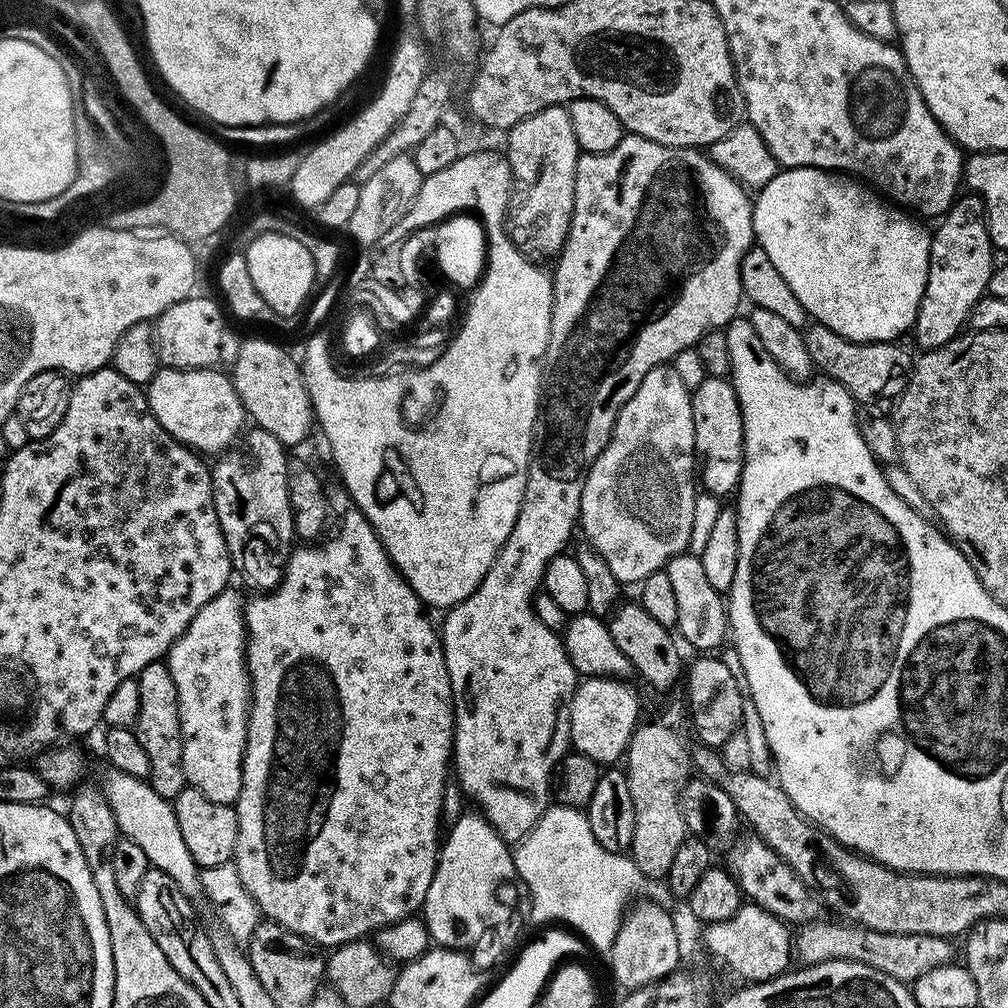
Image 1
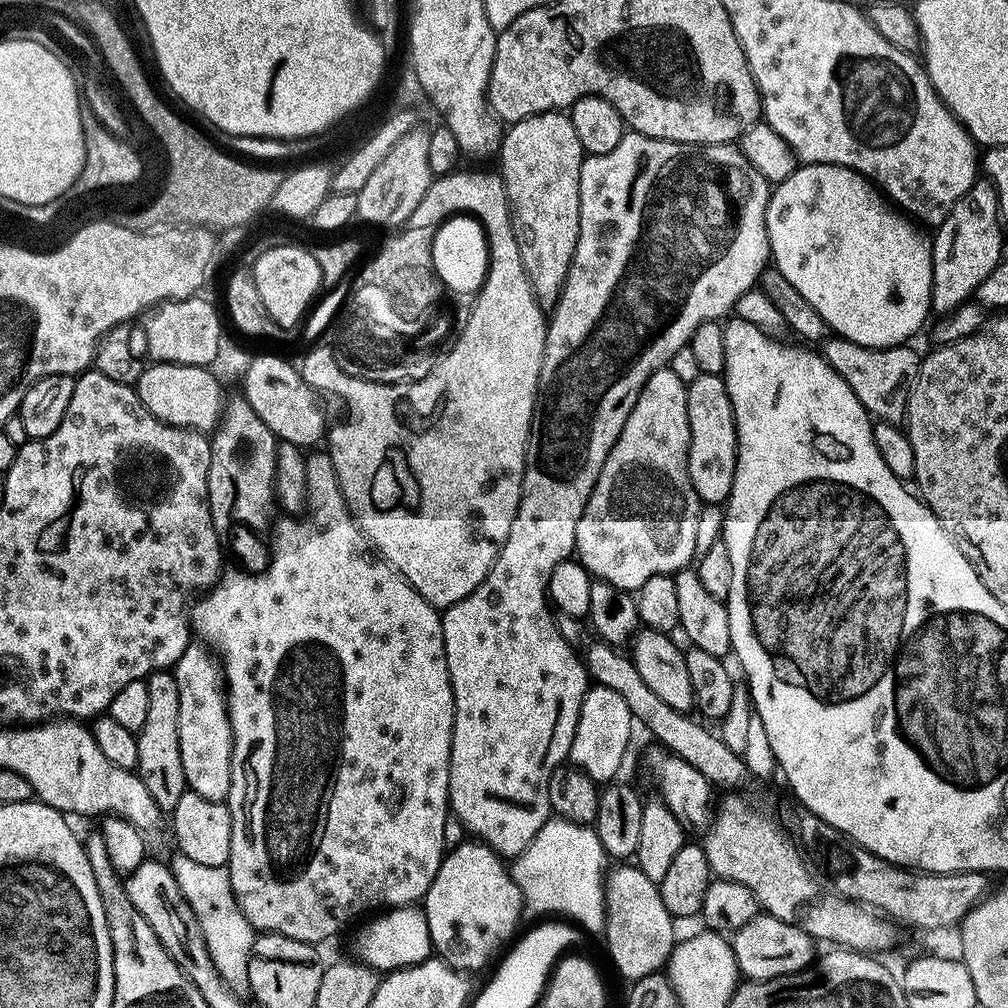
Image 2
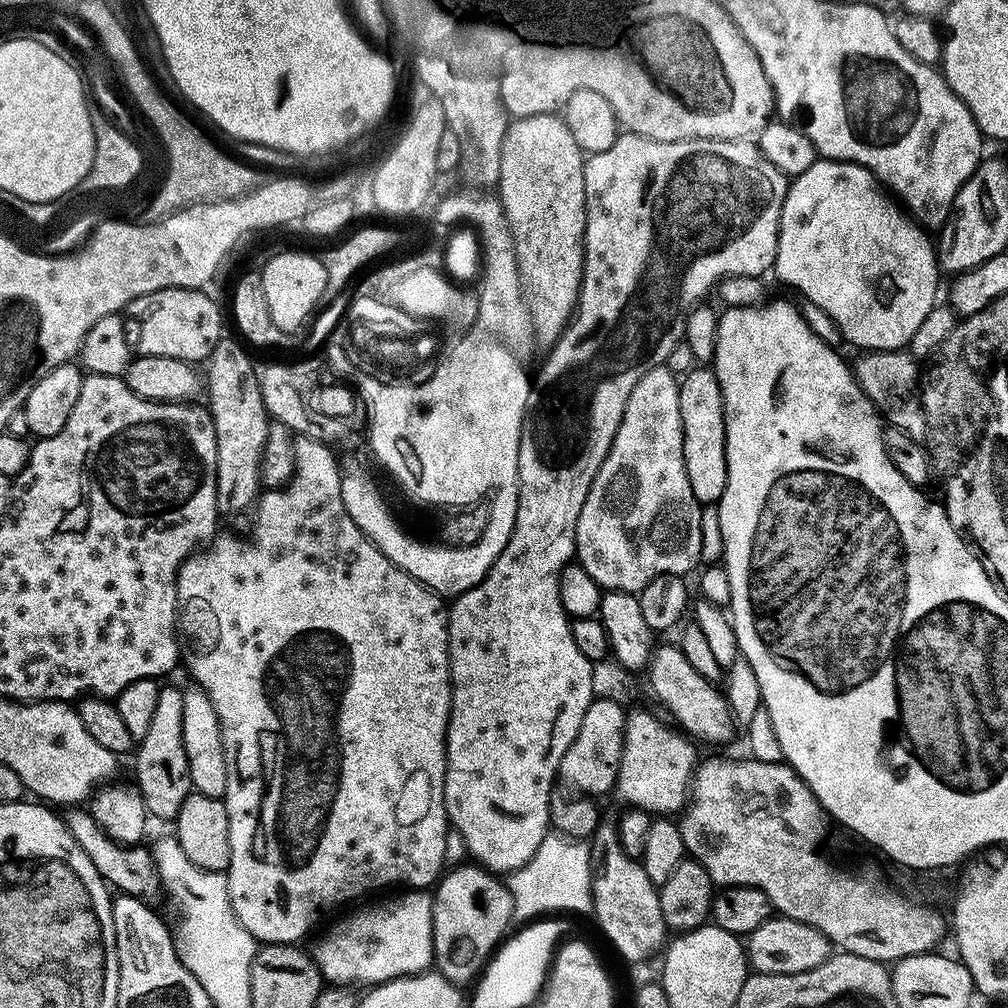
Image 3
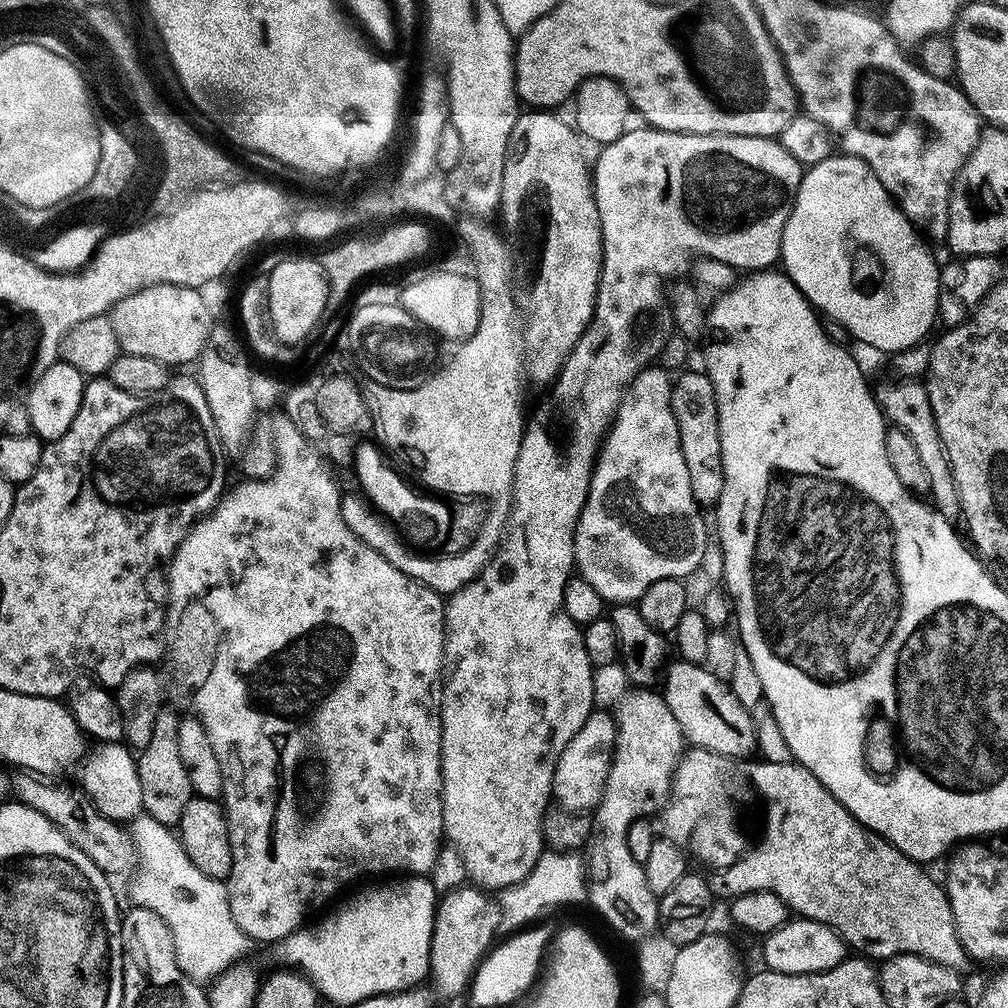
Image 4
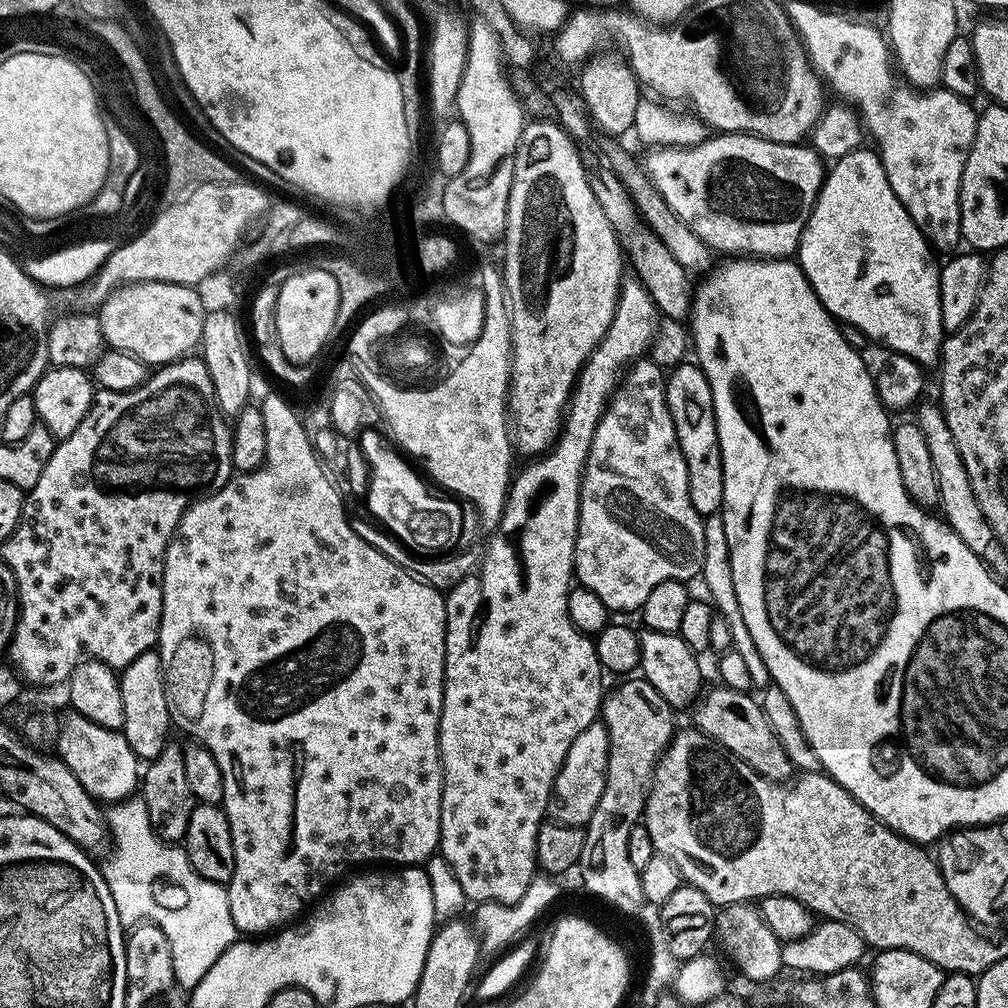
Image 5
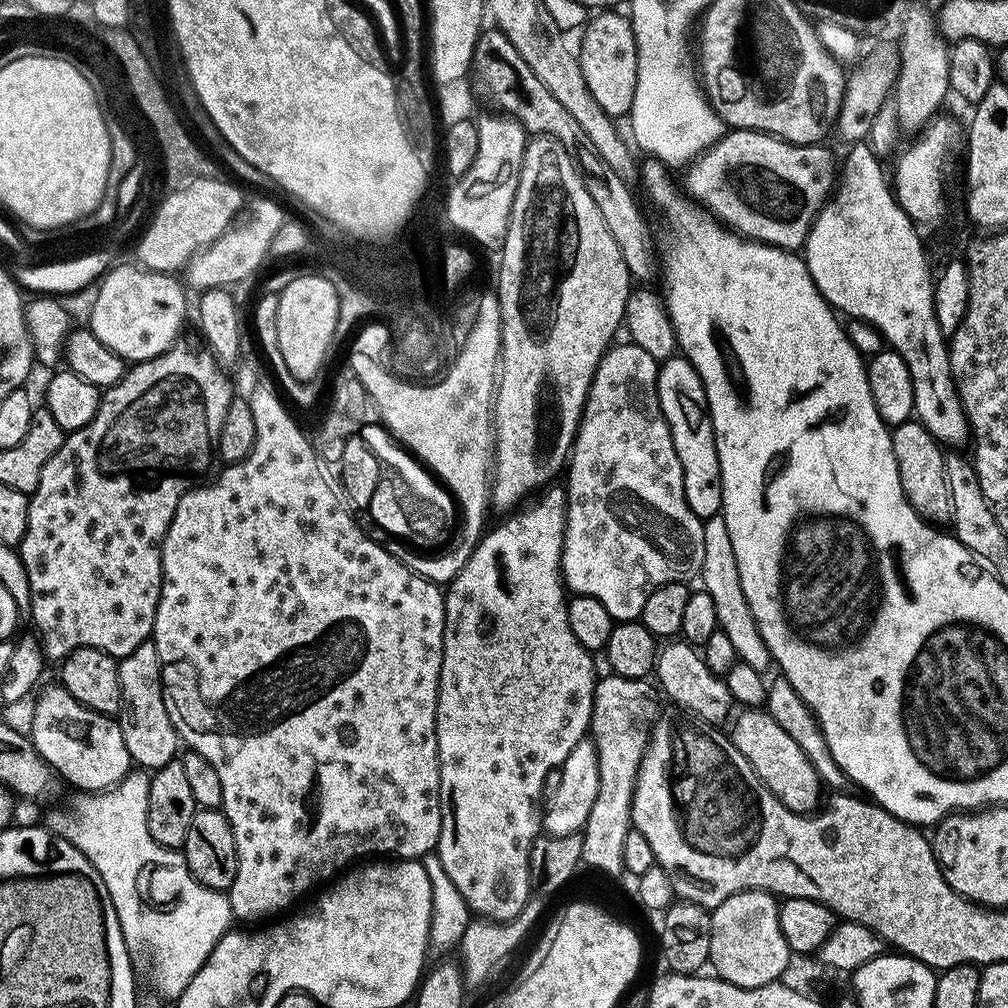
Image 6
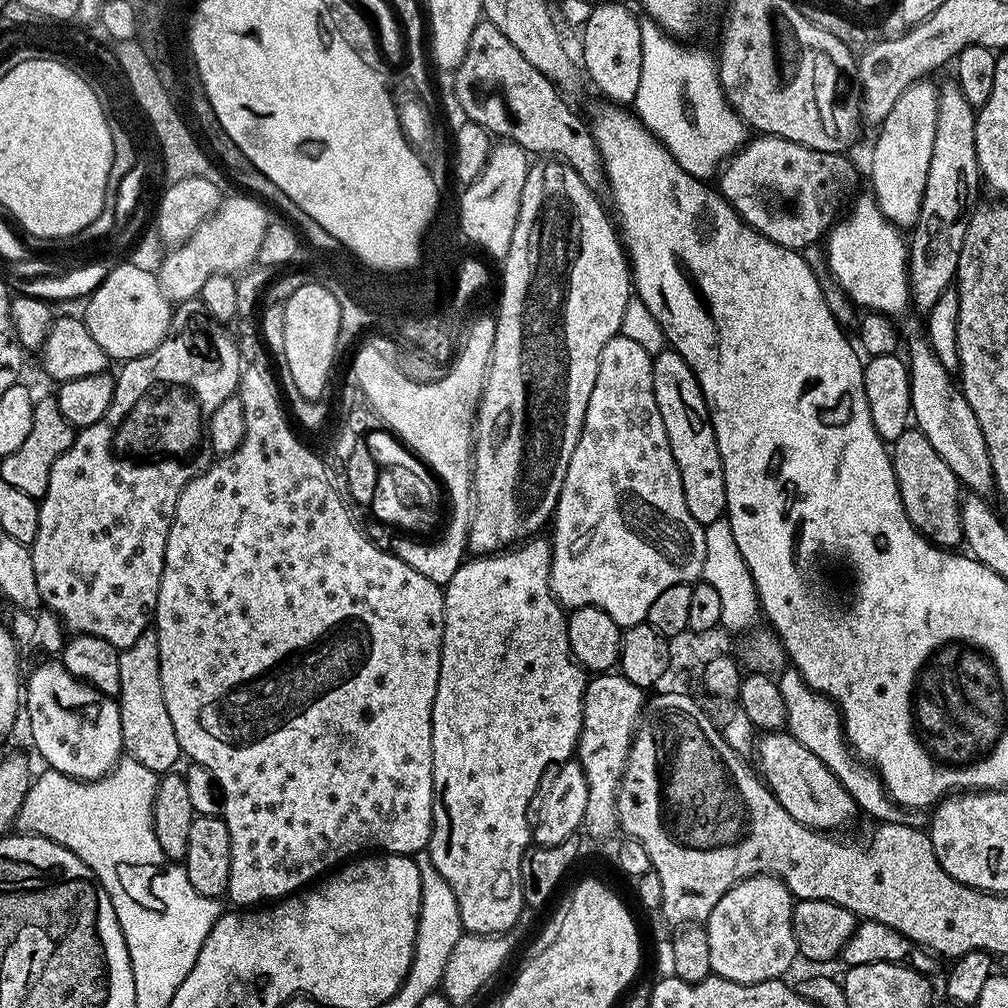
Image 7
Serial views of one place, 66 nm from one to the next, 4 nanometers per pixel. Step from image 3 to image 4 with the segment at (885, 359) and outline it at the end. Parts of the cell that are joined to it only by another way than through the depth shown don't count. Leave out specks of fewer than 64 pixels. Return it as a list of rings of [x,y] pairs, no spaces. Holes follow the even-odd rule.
[[[891,378],[885,384],[875,385],[874,395],[885,421],[893,428],[903,428],[904,433],[914,442],[918,450],[918,458],[922,458],[922,466],[928,475],[928,492],[932,496],[931,503],[937,512],[949,522],[960,516],[958,490],[954,486],[954,478],[950,470],[950,462],[946,458],[946,450],[942,446],[942,438],[938,438],[938,426],[934,422],[934,410],[930,410],[930,394],[927,387],[916,378]]]

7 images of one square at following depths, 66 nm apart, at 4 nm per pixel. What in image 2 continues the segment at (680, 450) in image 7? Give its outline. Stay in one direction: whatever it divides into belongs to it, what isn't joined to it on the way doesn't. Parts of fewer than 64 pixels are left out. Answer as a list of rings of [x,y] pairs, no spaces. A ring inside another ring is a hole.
[[[701,372],[698,378],[687,381],[686,410],[690,418],[690,446],[688,447],[688,480],[694,486],[698,498],[705,505],[720,506],[728,499],[734,486],[736,469],[736,419],[730,406],[723,376]]]

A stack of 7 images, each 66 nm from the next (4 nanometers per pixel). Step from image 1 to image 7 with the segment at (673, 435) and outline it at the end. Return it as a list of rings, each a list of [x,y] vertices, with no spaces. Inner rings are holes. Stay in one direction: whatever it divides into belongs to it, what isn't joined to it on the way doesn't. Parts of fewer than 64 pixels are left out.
[[[617,335],[602,346],[602,358],[598,358],[598,378],[594,378],[594,391],[590,394],[590,402],[586,406],[582,434],[578,438],[578,446],[574,446],[574,454],[570,458],[570,466],[566,466],[566,482],[562,482],[560,497],[556,503],[554,519],[550,524],[552,536],[552,564],[550,570],[550,587],[556,600],[565,609],[585,608],[594,606],[600,608],[622,630],[643,624],[647,621],[650,605],[670,586],[697,583],[703,577],[706,562],[705,525],[699,524],[686,510],[686,494],[682,494],[682,478],[678,466],[674,462],[674,454],[670,451],[670,438],[666,434],[666,422],[662,422],[662,414],[658,410],[658,402],[654,398],[654,370],[652,369],[653,353],[642,350],[638,342]]]

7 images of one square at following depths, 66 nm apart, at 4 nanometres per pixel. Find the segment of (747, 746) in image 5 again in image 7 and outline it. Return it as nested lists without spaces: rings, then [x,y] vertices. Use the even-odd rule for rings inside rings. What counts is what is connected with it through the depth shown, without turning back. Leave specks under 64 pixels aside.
[[[787,730],[763,733],[758,740],[758,756],[759,752],[759,775],[786,814],[799,824],[817,830],[832,830],[828,828],[840,828],[858,816],[856,802],[846,786],[842,786],[842,782],[822,766],[821,760],[810,754],[810,750],[806,750],[806,746],[802,746],[802,742],[795,740]]]

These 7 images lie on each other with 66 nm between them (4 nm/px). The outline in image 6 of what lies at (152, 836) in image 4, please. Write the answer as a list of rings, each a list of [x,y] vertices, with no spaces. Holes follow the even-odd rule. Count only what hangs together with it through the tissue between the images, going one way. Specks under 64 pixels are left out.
[[[132,770],[128,775],[120,781],[114,788],[108,788],[105,792],[94,792],[91,794],[77,795],[76,808],[68,808],[65,812],[52,812],[46,821],[48,831],[55,832],[57,836],[61,836],[64,840],[69,840],[80,853],[87,858],[94,866],[94,870],[98,870],[98,874],[102,878],[102,882],[106,886],[106,890],[110,894],[110,902],[114,902],[114,910],[118,914],[118,922],[122,926],[122,934],[124,940],[133,953],[140,952],[144,948],[144,944],[148,947],[148,952],[152,955],[152,984],[156,987],[156,992],[160,996],[165,996],[168,1002],[175,1002],[178,997],[186,990],[186,986],[190,986],[190,982],[194,978],[194,974],[198,974],[200,967],[206,962],[206,958],[210,956],[210,950],[216,943],[225,936],[233,927],[234,917],[232,915],[232,907],[228,901],[227,895],[223,892],[215,892],[206,886],[202,886],[190,874],[188,864],[184,860],[183,851],[175,848],[163,848],[154,842],[154,838],[150,838],[150,830],[146,826],[146,806],[150,798],[150,786],[148,781],[149,773],[144,770]]]

